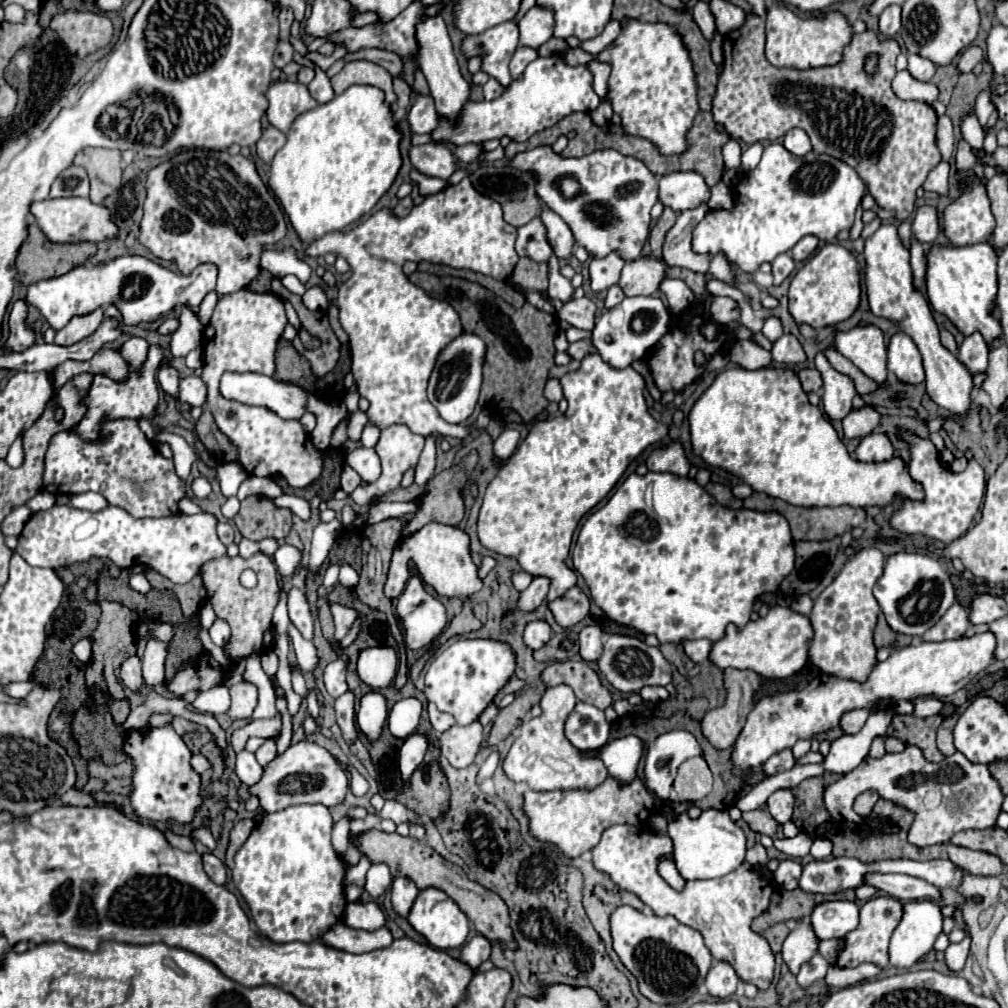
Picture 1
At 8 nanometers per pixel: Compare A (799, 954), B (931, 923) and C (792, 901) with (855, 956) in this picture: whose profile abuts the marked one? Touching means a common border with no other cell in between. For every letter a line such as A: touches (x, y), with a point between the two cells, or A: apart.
A: apart
B: touches (892, 934)
C: apart

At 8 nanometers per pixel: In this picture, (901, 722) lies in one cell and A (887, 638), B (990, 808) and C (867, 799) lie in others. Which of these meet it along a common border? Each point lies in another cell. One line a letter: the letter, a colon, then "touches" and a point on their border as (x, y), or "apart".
A: apart
B: touches (923, 755)
C: apart

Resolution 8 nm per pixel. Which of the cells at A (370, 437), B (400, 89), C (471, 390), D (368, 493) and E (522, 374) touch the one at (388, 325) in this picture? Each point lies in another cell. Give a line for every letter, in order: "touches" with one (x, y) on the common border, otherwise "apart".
A: touches (375, 426)
B: apart
C: touches (428, 384)
D: touches (406, 427)
E: touches (438, 299)

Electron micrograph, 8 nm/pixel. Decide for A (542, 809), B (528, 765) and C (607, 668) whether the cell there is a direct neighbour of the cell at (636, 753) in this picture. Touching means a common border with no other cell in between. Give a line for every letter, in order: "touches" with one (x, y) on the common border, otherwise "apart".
A: touches (621, 782)
B: touches (603, 764)
C: apart

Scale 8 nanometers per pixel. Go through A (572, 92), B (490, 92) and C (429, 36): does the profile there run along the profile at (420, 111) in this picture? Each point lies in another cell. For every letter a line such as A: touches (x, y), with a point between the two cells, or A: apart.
A: touches (435, 125)
B: apart
C: touches (434, 103)

